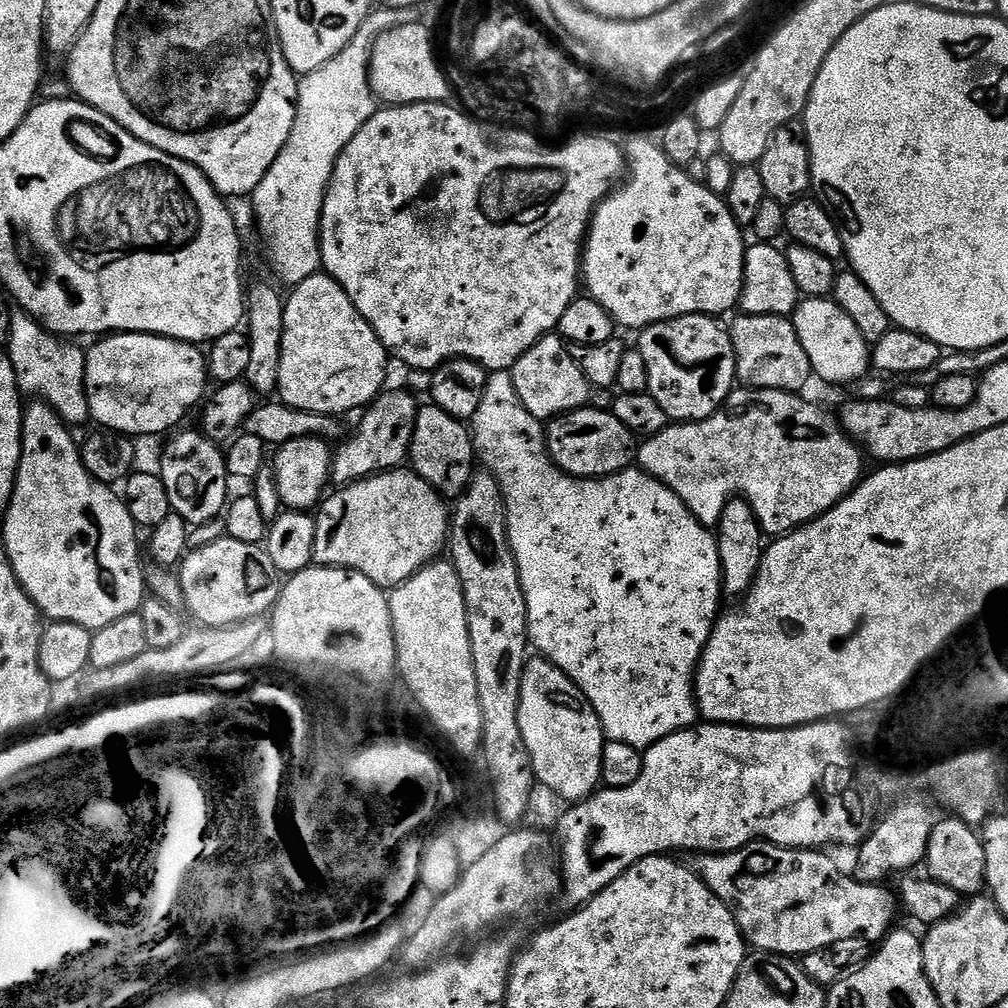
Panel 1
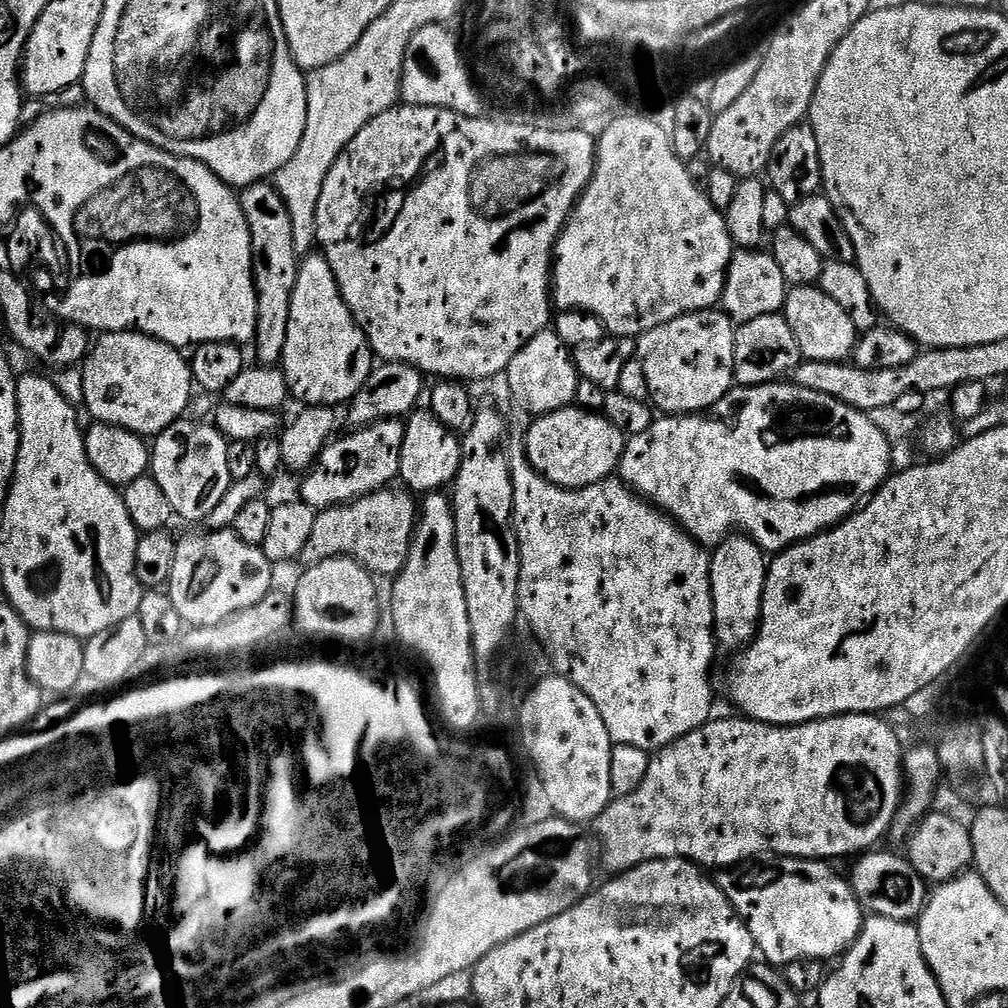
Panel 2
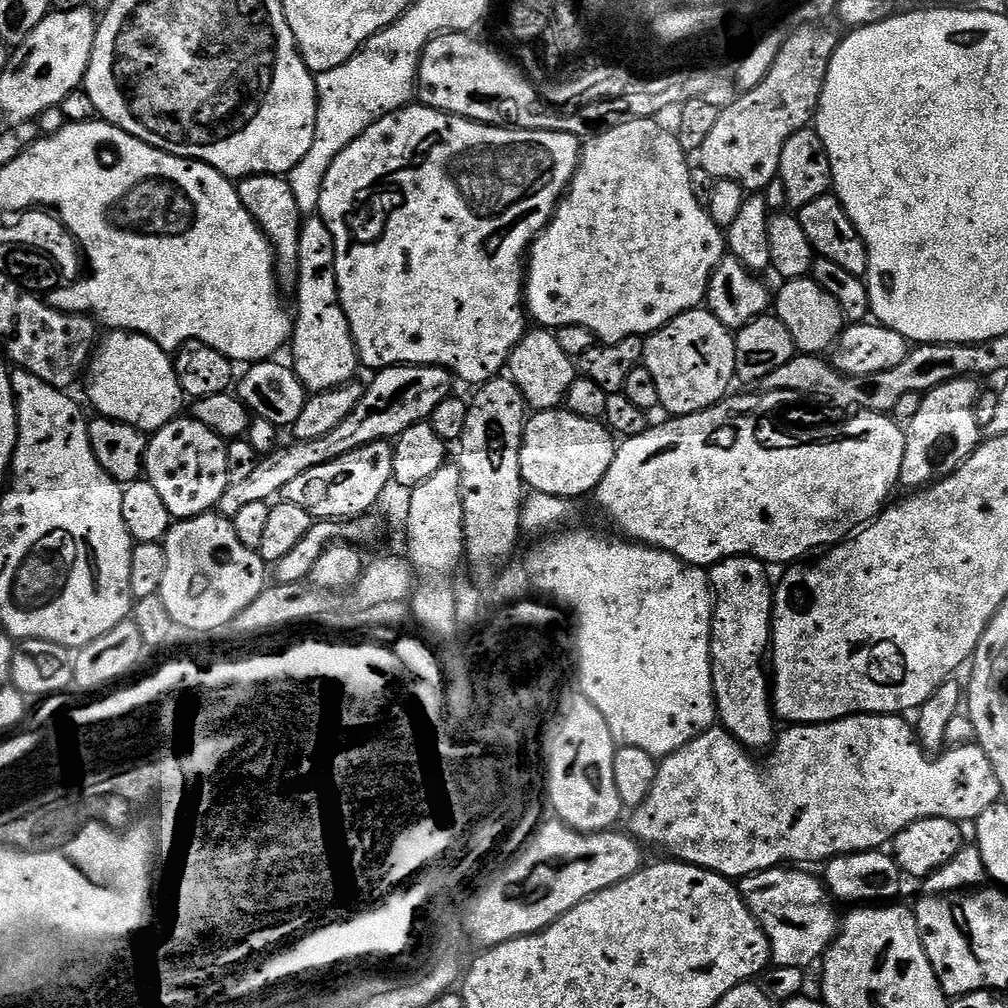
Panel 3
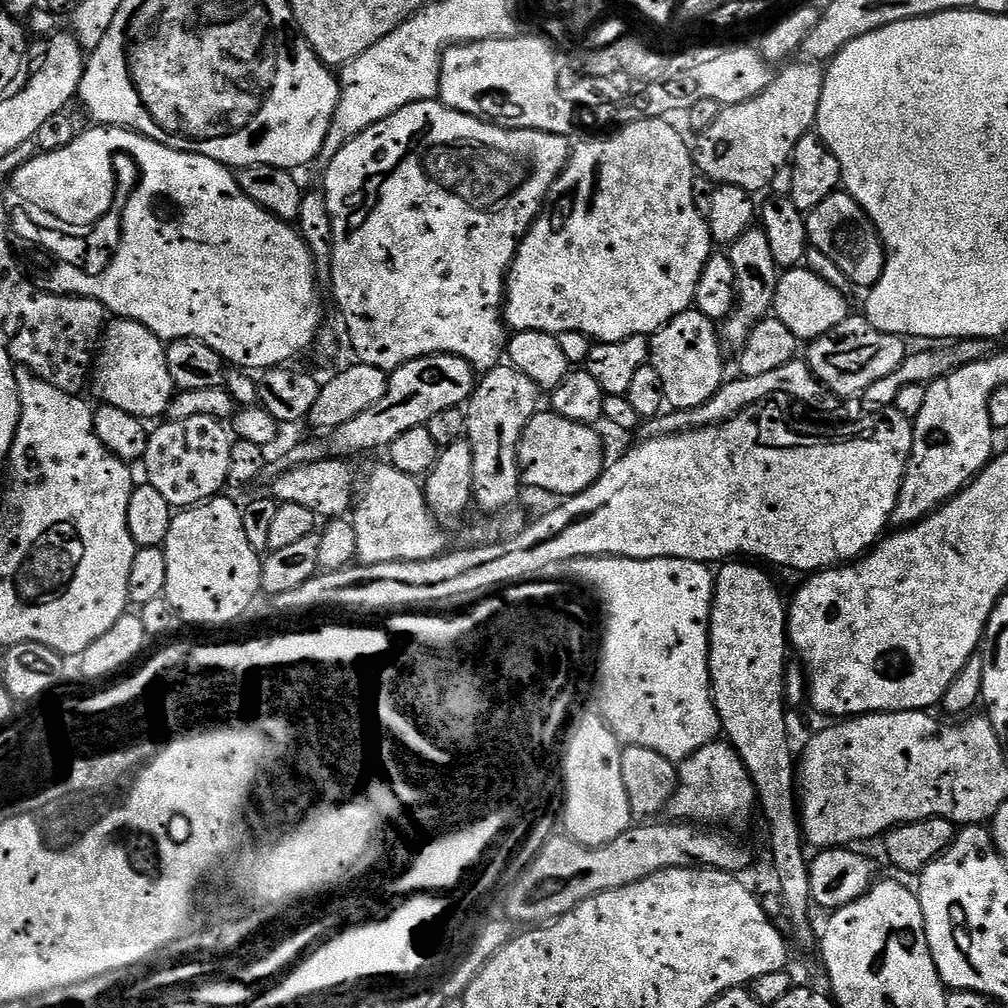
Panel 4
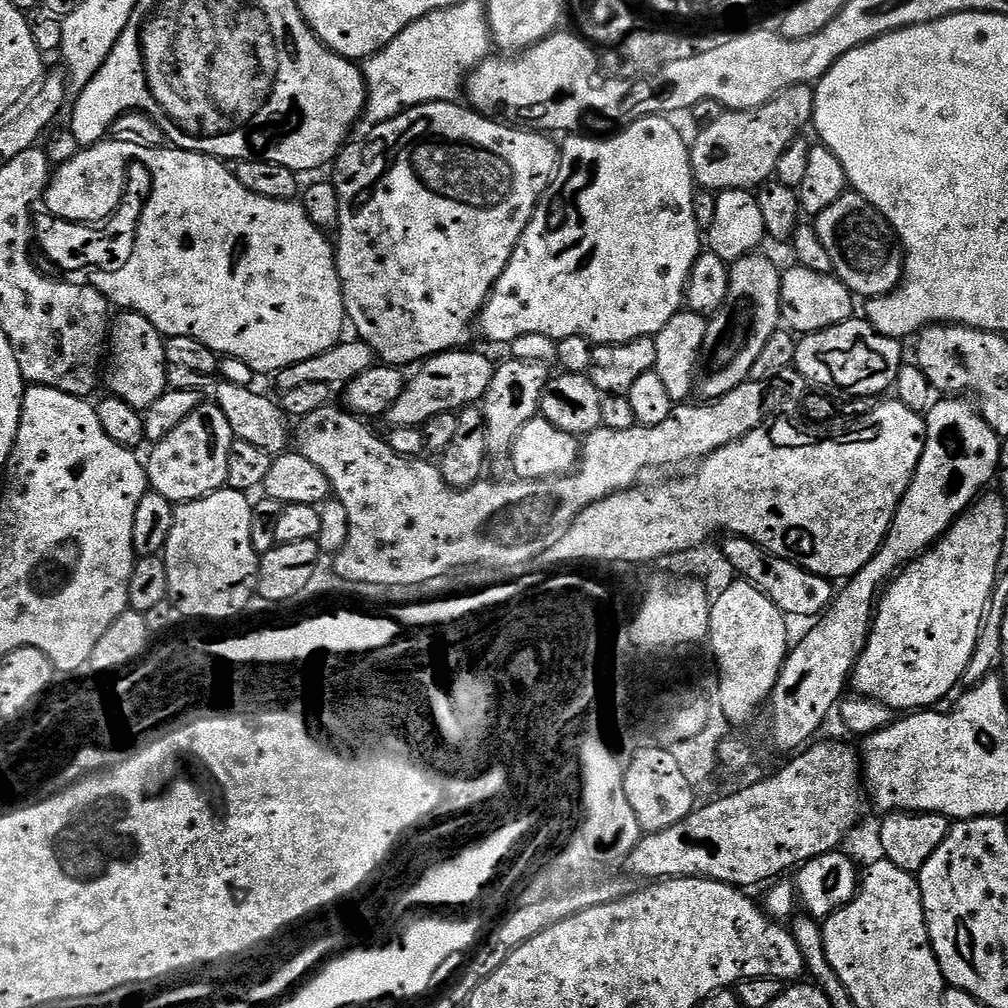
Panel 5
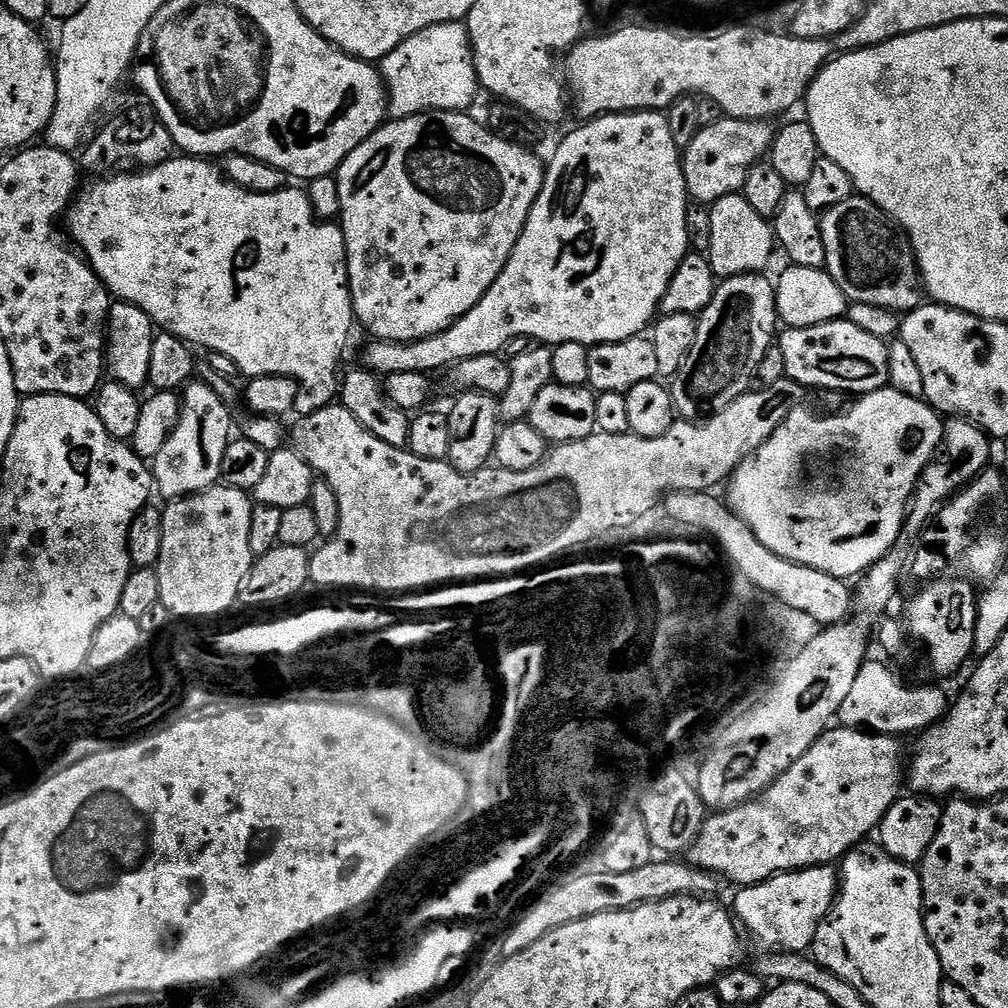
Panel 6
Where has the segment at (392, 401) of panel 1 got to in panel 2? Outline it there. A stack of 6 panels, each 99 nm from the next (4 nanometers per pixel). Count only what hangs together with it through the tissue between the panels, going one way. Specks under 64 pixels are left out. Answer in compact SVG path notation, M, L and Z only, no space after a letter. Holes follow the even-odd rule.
M403 419L379 420L357 427L341 440L336 438L325 444L320 457L303 477L305 480L298 492L299 499L306 506L323 510L387 489L391 485L388 483L395 481L400 474L402 438L406 438L404 426Z

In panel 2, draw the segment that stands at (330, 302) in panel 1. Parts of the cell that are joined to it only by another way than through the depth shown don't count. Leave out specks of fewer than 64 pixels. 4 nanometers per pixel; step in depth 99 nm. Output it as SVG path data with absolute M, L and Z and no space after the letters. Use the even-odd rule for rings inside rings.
M322 254L305 255L290 298L290 327L282 361L291 399L301 400L304 406L347 405L360 393L373 367L372 347L342 298L328 259Z

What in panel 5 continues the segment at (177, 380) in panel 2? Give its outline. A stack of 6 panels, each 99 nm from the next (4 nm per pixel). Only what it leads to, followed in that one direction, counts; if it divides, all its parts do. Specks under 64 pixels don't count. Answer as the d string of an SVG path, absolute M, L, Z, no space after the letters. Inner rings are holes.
M127 310L119 313L120 317L111 321L108 330L108 342L106 345L106 384L110 387L111 395L117 396L122 402L141 410L149 408L162 395L169 391L168 379L166 378L166 350L164 349L165 337L161 336L158 329L142 314Z

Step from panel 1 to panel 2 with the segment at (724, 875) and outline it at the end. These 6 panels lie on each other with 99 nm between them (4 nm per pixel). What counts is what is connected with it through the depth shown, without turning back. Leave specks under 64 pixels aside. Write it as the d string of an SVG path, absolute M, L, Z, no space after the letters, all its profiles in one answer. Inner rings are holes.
M777 856L723 869L715 881L748 925L756 951L767 963L783 966L799 960L828 962L831 956L843 957L860 936L866 919L851 883L832 867L823 860Z

